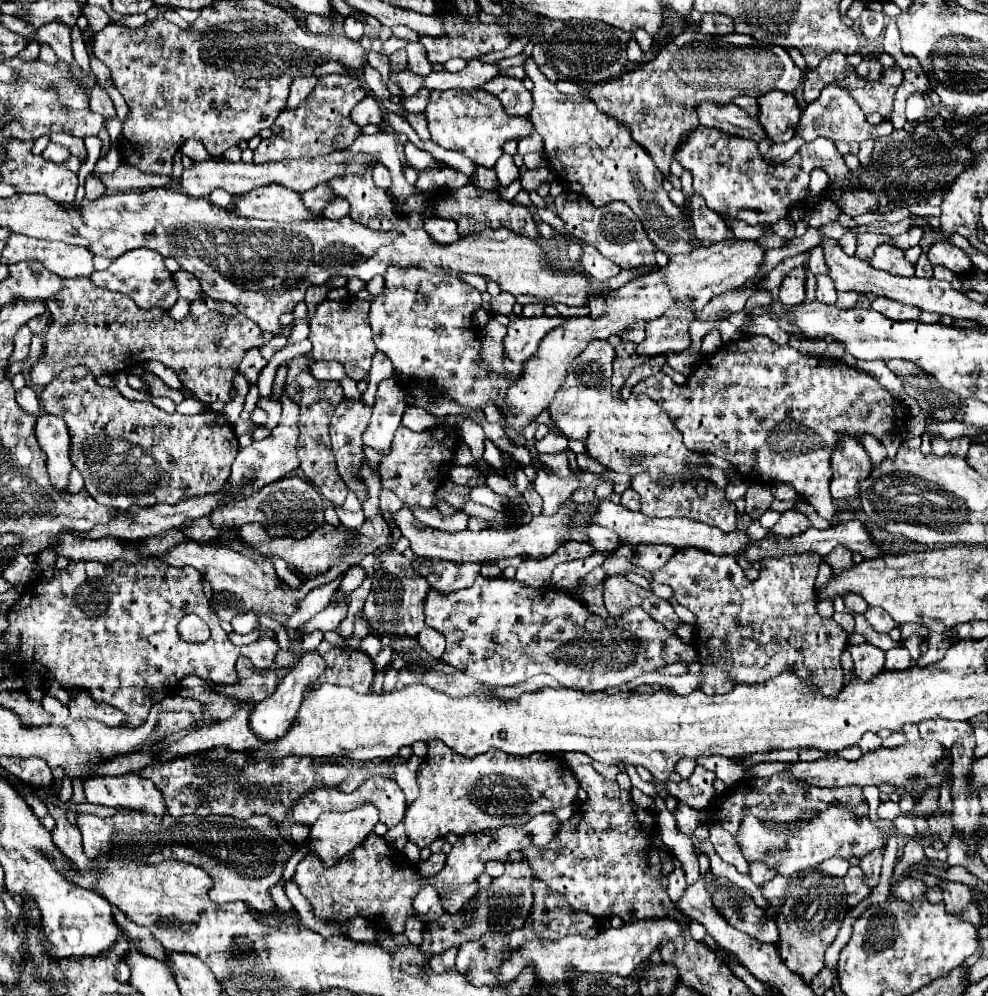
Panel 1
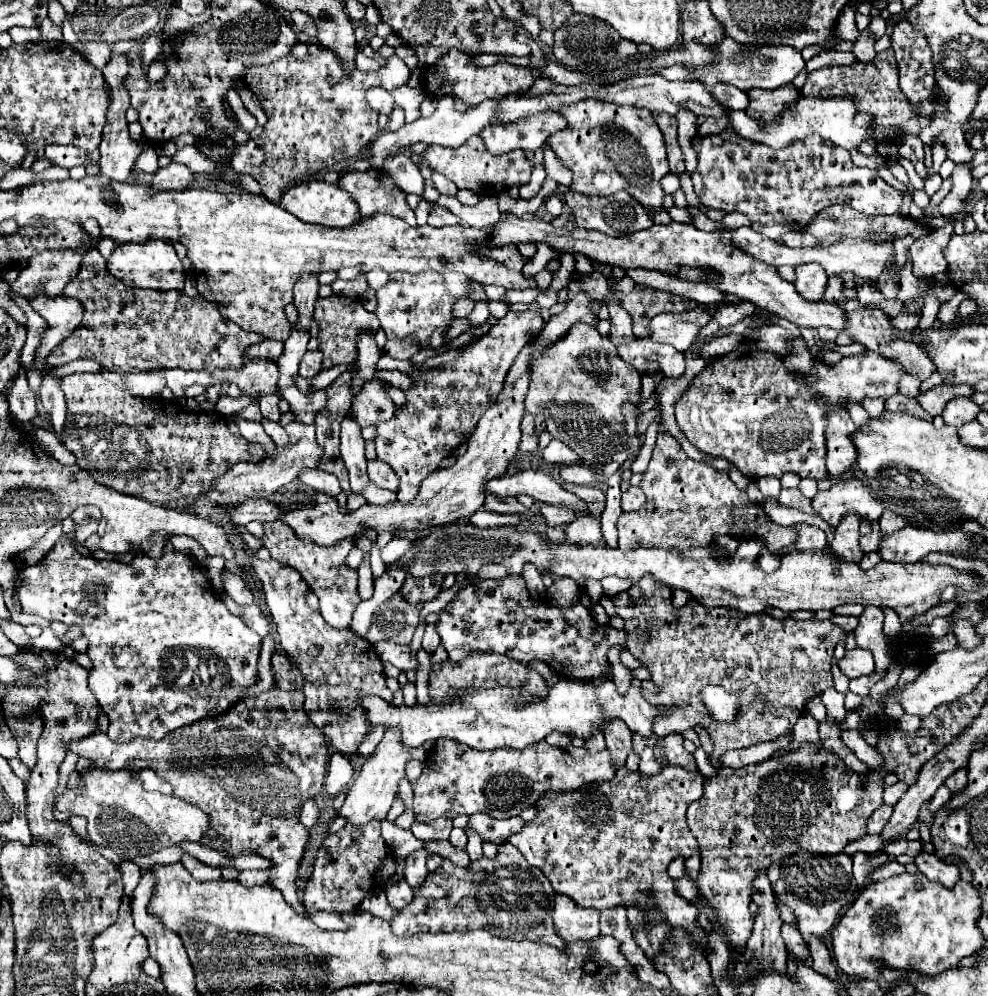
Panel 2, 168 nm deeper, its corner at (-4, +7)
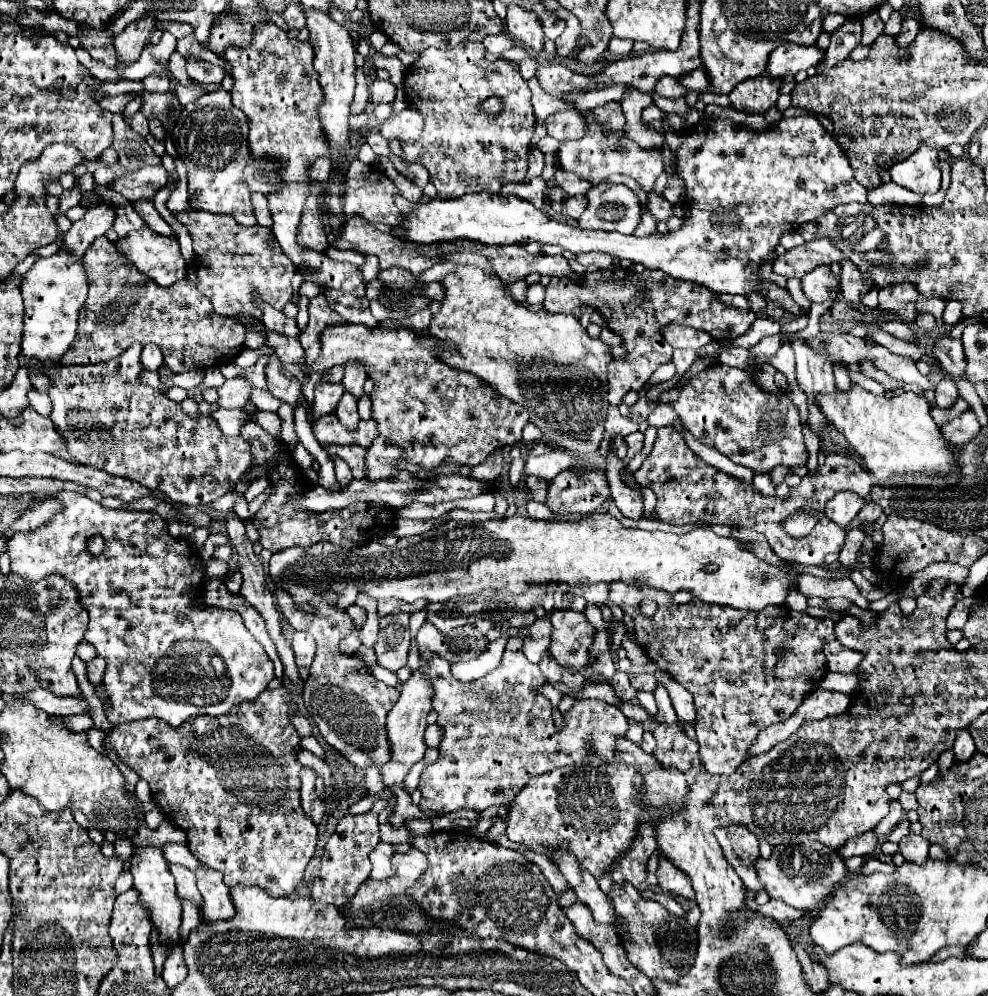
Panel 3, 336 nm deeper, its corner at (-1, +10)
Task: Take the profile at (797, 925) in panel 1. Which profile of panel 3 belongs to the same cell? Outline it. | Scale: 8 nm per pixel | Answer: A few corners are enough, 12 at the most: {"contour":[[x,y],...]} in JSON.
{"contour":[[817,841],[755,863],[771,899],[821,909],[849,871]]}

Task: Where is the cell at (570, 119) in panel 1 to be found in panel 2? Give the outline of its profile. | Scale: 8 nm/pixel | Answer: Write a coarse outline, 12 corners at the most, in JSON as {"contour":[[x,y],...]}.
{"contour":[[564,106],[548,144],[572,190],[662,208],[666,146],[650,110]]}

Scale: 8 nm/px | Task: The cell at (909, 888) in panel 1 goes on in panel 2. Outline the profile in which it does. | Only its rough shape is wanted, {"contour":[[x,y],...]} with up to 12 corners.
{"contour":[[891,860],[871,874],[874,882],[883,881],[904,872],[904,865]]}

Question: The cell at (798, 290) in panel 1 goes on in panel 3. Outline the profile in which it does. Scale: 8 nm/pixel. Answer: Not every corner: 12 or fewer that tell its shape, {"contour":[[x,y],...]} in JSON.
{"contour":[[827,265],[815,267],[801,279],[813,303],[833,301],[839,281]]}

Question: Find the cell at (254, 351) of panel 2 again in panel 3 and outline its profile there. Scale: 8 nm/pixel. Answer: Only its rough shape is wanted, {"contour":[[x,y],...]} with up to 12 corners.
{"contour":[[225,381],[217,405],[241,409],[251,401],[251,383]]}

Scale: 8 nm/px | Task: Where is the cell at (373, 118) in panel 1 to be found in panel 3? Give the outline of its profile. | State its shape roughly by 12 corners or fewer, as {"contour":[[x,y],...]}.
{"contour":[[375,79],[369,87],[373,103],[391,103],[395,85]]}

